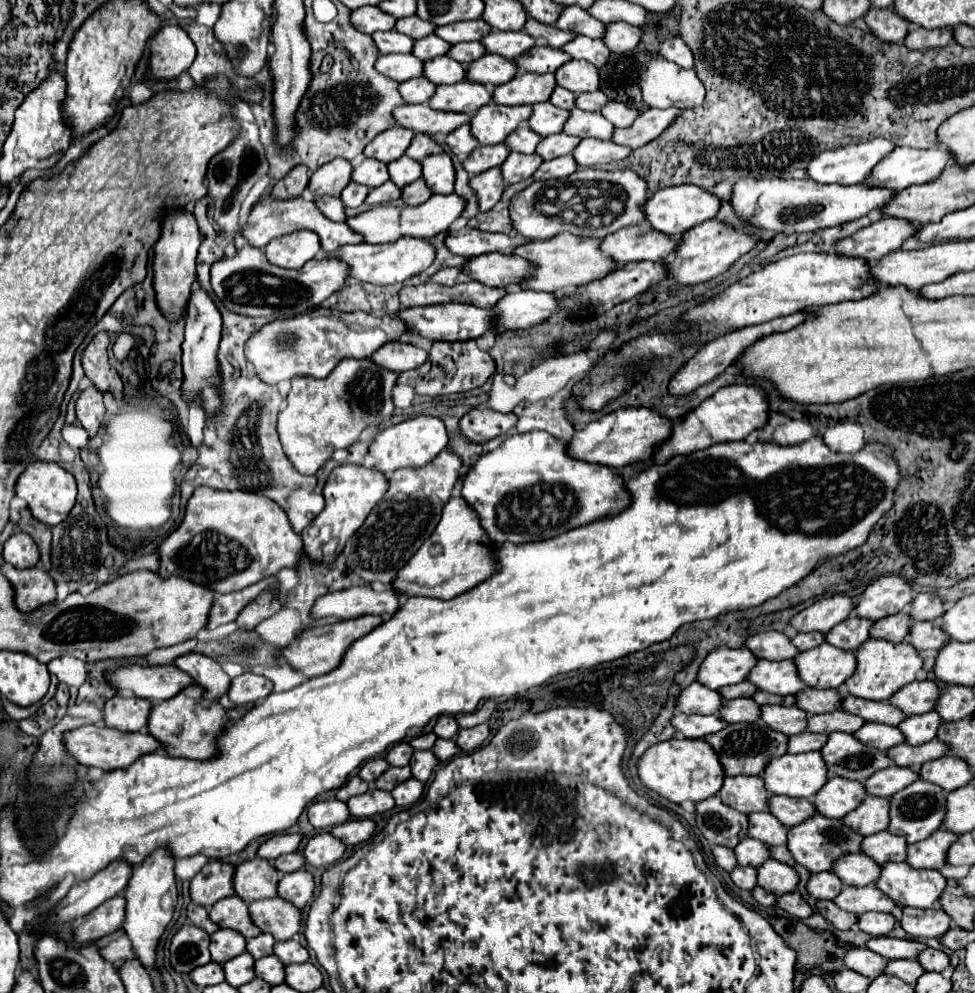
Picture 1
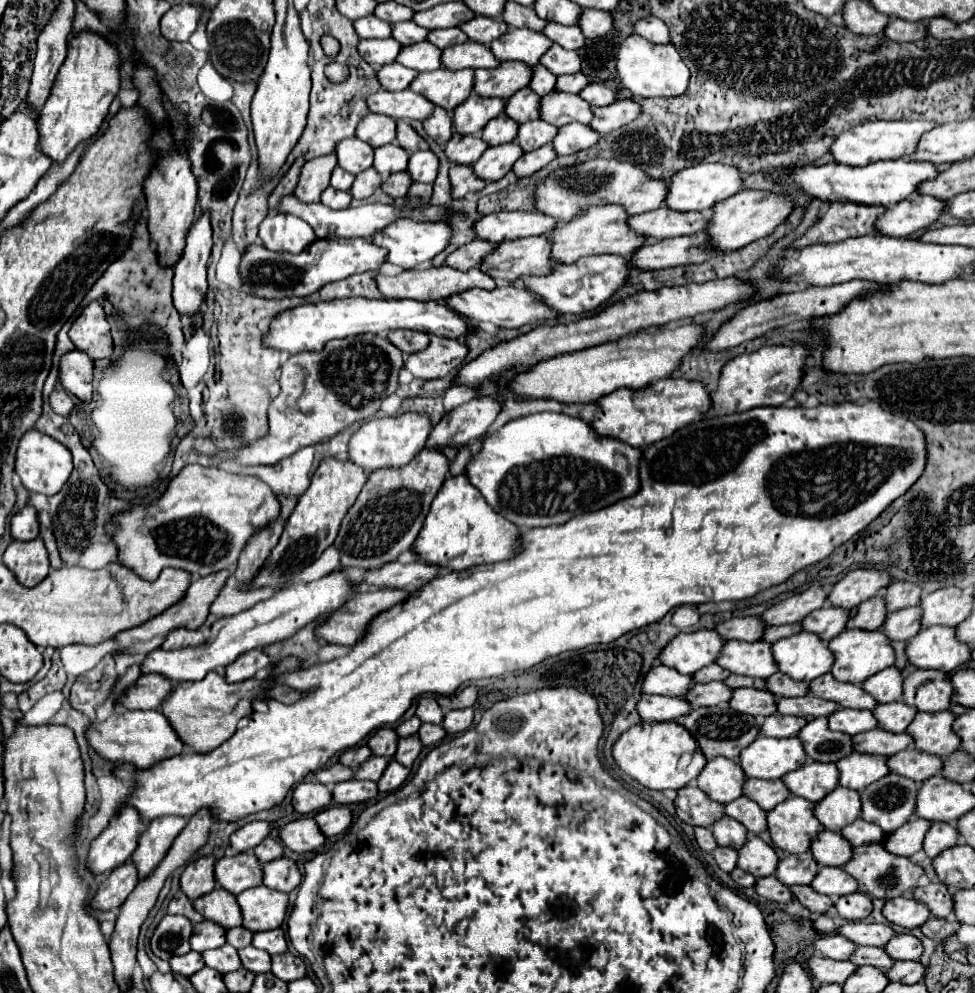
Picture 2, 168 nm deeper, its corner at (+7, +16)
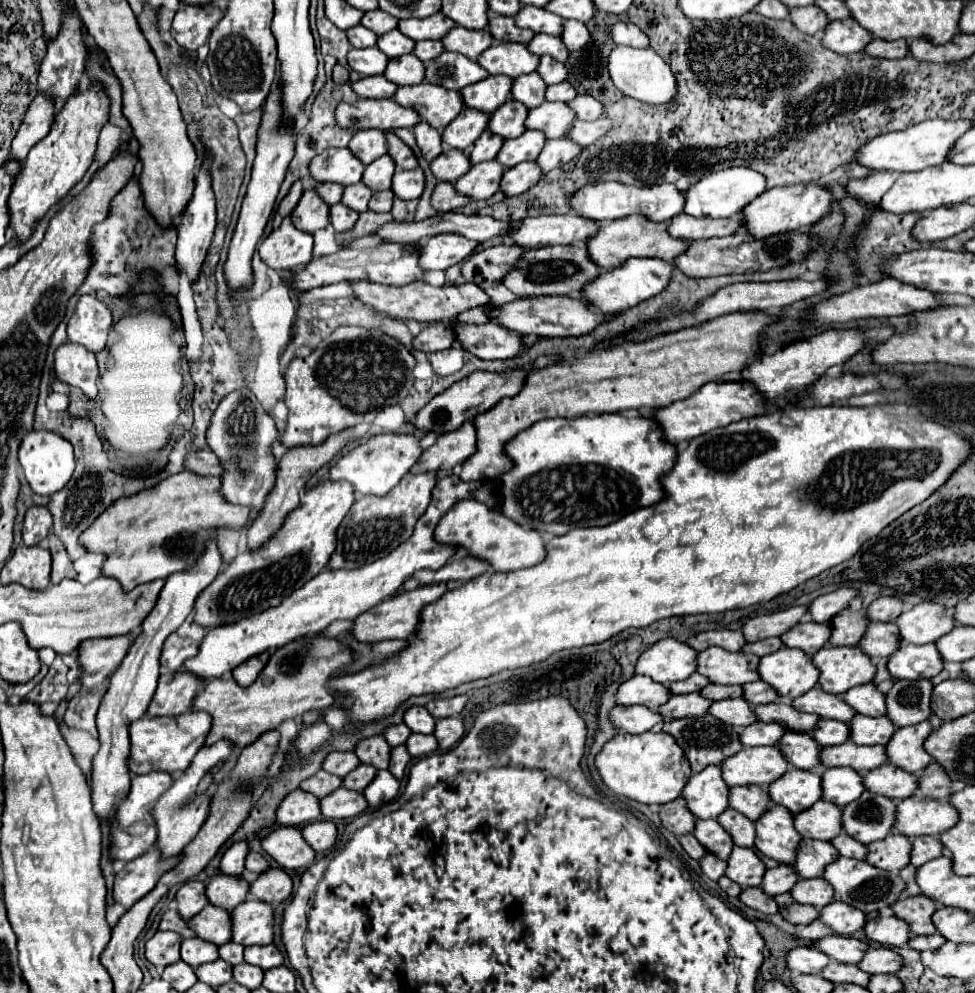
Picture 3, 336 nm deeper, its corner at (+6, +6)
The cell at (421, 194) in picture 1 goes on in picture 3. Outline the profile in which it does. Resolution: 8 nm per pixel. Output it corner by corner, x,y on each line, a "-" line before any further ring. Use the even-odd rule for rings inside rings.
383,190
383,192
375,192
371,202
369,202
369,210
373,212
391,212
395,202
395,194
393,190

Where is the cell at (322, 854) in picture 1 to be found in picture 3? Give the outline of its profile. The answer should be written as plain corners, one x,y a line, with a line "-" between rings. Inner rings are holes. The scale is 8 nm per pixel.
277,828
263,840
263,850
283,868
297,870
315,862
315,850
309,848
299,828

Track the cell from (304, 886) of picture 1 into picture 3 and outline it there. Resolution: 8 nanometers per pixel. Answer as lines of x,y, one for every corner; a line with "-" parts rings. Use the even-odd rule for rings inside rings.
269,868
251,882
251,894
269,904
281,904
293,892
293,880
285,870

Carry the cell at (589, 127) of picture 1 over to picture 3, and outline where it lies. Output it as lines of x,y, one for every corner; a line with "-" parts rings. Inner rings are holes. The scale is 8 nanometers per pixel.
543,102
529,110
525,126
531,130
545,132
547,138
565,138
573,128
577,114
565,102

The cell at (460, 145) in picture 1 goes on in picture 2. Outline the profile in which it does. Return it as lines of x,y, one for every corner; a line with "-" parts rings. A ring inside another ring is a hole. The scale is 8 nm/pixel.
436,106
434,112
432,112
432,116
428,116
422,124
424,124
426,134
432,140
436,140
440,146
444,146
450,140
450,136
452,136
452,118
440,106

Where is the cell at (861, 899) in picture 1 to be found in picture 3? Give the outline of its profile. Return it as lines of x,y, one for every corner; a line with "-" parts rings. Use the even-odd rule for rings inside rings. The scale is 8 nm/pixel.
811,878
811,880
801,880
797,882
797,886
793,886
791,896
801,902
801,904
811,904
811,906
827,906
829,902
833,902
833,886
829,886
829,882
825,882
825,878

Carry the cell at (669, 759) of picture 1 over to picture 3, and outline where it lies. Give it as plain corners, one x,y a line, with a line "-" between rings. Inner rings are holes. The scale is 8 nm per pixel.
643,732
643,734
617,734
611,738
595,758
597,770
603,782
625,798
643,804
667,804
681,796
691,772
685,752
667,732

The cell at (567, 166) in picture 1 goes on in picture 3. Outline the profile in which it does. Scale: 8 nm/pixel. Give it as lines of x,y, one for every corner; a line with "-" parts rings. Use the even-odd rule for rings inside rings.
523,162
505,172
505,178
501,180
501,190
507,196
519,196
533,188
543,176
543,170
537,162

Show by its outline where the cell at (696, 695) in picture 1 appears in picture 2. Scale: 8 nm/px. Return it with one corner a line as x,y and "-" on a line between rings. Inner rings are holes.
652,664
648,674
642,678
644,694
662,694
662,696
678,696
682,698
692,686
692,678
684,676
672,668
662,664

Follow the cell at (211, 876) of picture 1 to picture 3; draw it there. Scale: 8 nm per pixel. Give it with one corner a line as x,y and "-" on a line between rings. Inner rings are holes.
189,880
177,890
177,902
179,902
179,914
189,920
193,918
201,908
209,904
205,894
205,884
199,880

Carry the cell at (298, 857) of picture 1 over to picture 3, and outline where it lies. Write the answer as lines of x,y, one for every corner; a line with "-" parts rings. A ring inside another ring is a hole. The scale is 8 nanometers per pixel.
249,852
249,854
247,854
247,862
245,862
245,866
247,866
249,872
255,872
255,874
261,874
261,872
265,872
265,870
269,868
265,856
259,854
259,852

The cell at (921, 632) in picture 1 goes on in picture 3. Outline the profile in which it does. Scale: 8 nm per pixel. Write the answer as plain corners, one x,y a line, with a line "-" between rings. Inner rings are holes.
871,622
859,646
861,650
865,650
865,654
871,656
875,665
886,664
887,667
889,657
899,648
899,634
895,622

